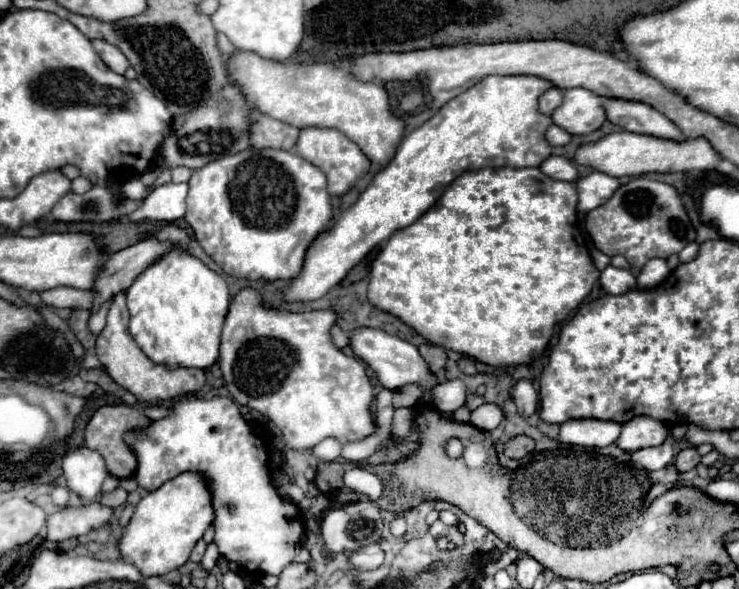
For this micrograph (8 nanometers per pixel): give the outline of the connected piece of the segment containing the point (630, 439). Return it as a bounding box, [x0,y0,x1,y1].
[618,417,670,453]

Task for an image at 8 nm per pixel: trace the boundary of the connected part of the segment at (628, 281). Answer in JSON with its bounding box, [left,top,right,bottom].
[600,265,638,295]

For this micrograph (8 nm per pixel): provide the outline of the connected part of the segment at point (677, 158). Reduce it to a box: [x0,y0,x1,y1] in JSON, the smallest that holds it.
[576,133,720,177]

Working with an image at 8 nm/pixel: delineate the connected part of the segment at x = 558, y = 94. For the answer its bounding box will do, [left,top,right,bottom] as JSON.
[540,89,562,115]

